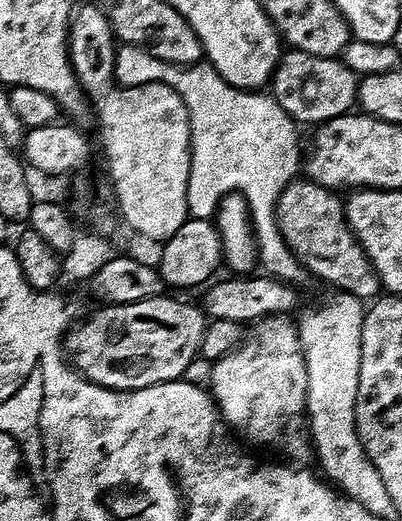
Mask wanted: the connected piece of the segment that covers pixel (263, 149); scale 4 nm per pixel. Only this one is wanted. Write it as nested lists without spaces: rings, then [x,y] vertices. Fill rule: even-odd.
[[[127,44],[121,45],[116,51],[116,59],[112,61],[112,72],[120,86],[137,86],[138,84],[146,84],[147,82],[161,82],[170,88],[174,88],[174,92],[178,92],[182,96],[182,100],[188,109],[190,116],[190,136],[192,137],[192,167],[190,168],[190,176],[188,177],[188,213],[193,218],[211,219],[216,213],[216,208],[220,204],[221,198],[225,194],[233,192],[243,194],[245,200],[248,201],[248,212],[252,215],[252,224],[256,236],[256,253],[258,262],[263,273],[271,278],[280,279],[281,282],[299,284],[303,278],[306,278],[306,271],[301,266],[300,261],[294,256],[294,252],[286,244],[286,240],[282,236],[282,232],[278,228],[278,220],[276,219],[276,202],[280,199],[280,193],[285,190],[289,184],[297,177],[298,171],[302,166],[302,154],[300,158],[300,142],[296,139],[297,123],[293,122],[292,118],[282,108],[282,104],[278,104],[278,100],[272,97],[268,92],[257,92],[255,90],[239,90],[238,87],[230,85],[226,80],[222,80],[222,76],[218,76],[218,72],[212,66],[208,65],[207,61],[201,60],[194,63],[190,67],[175,66],[166,60],[162,60],[158,56],[154,56],[149,50],[143,50],[140,46],[130,46]]]

